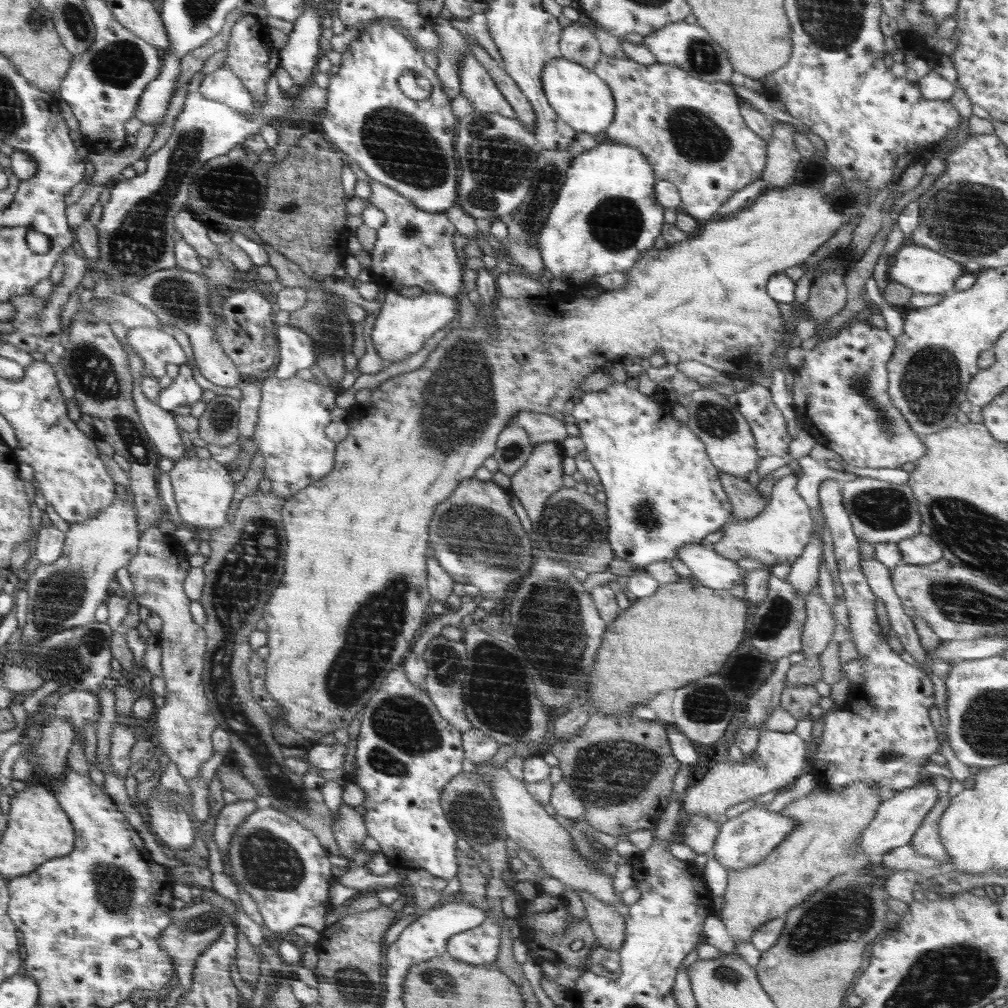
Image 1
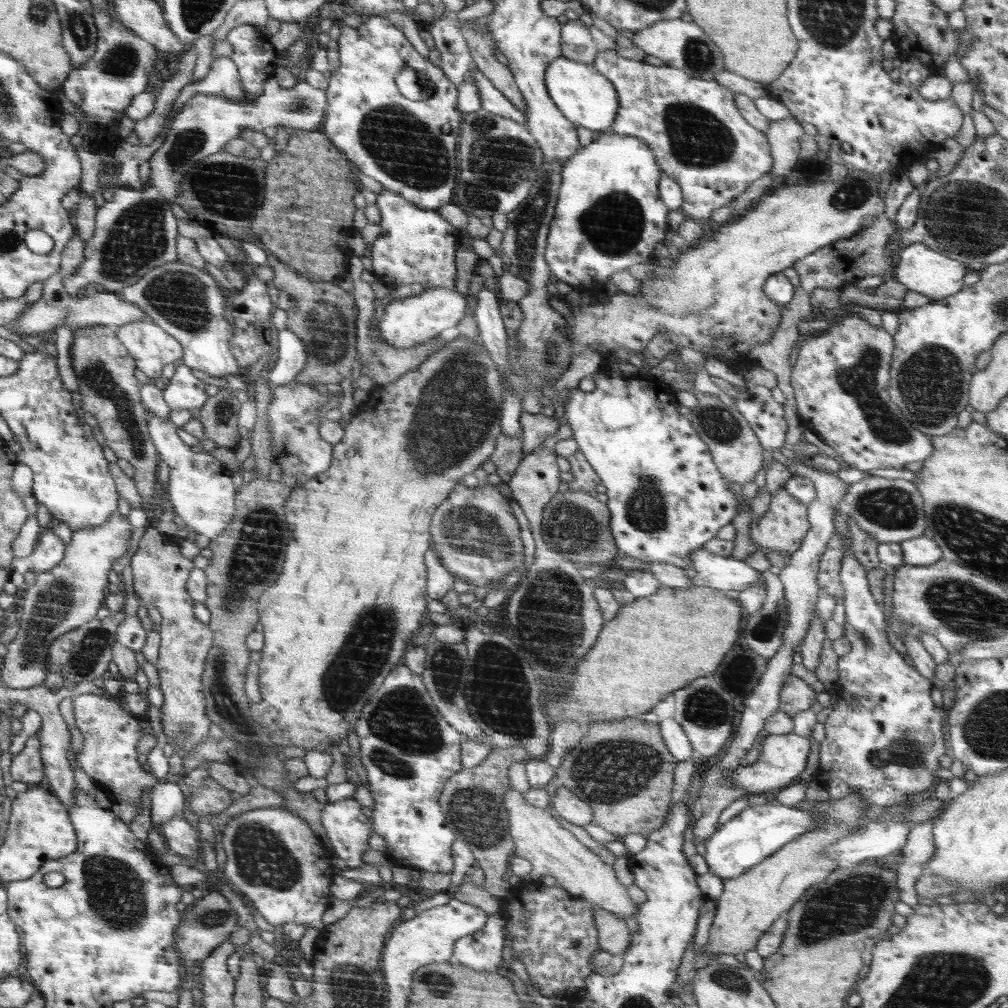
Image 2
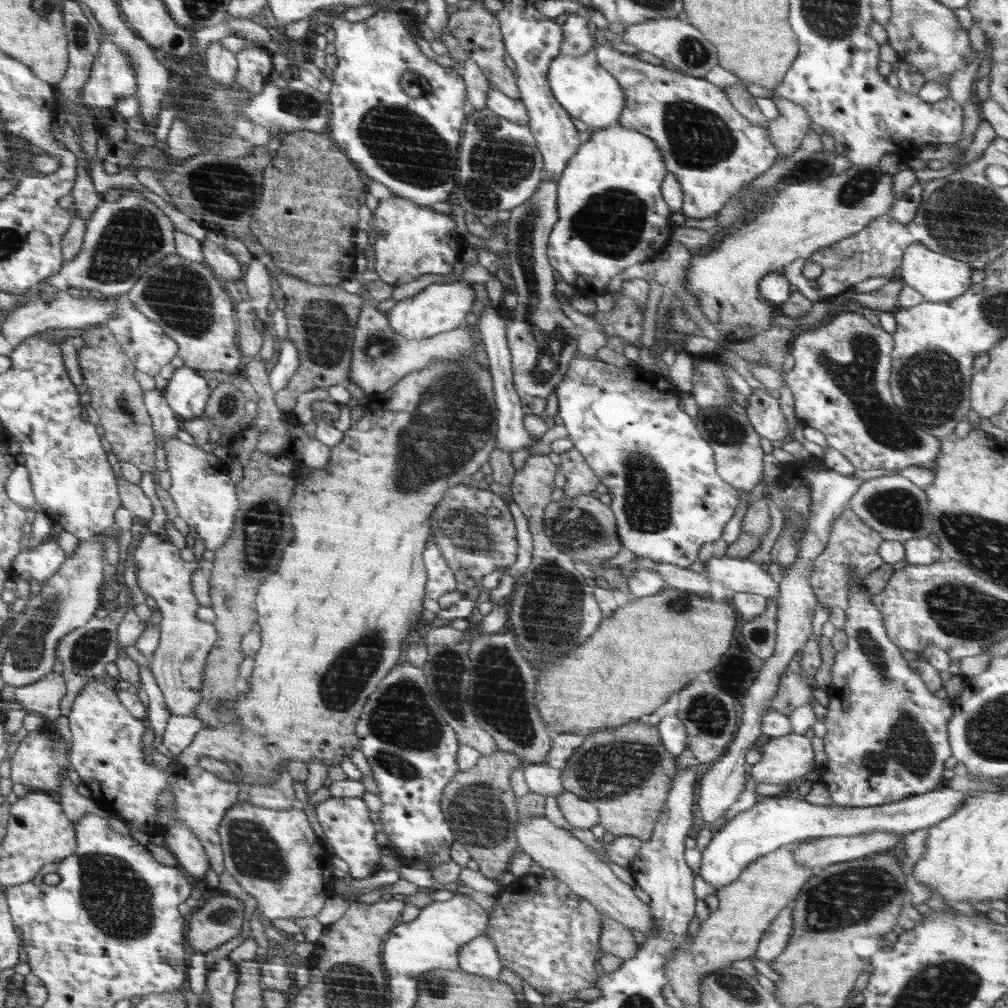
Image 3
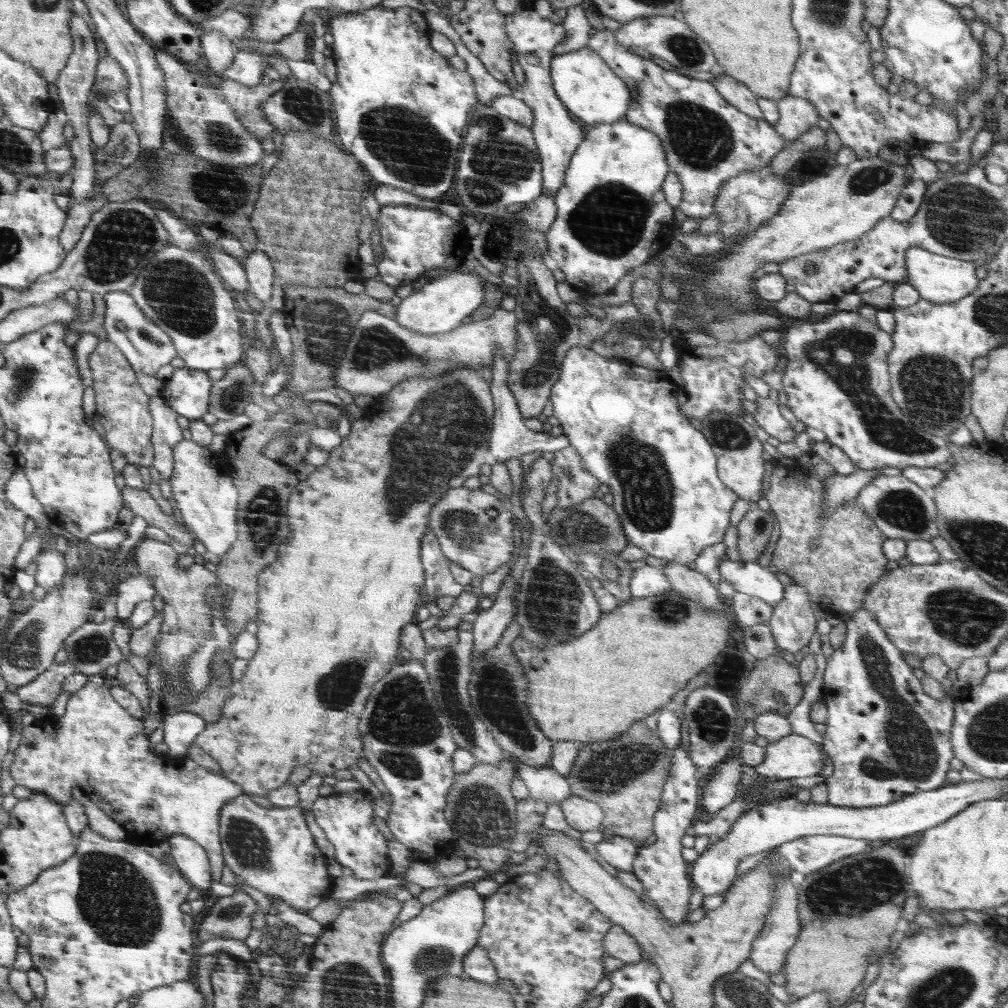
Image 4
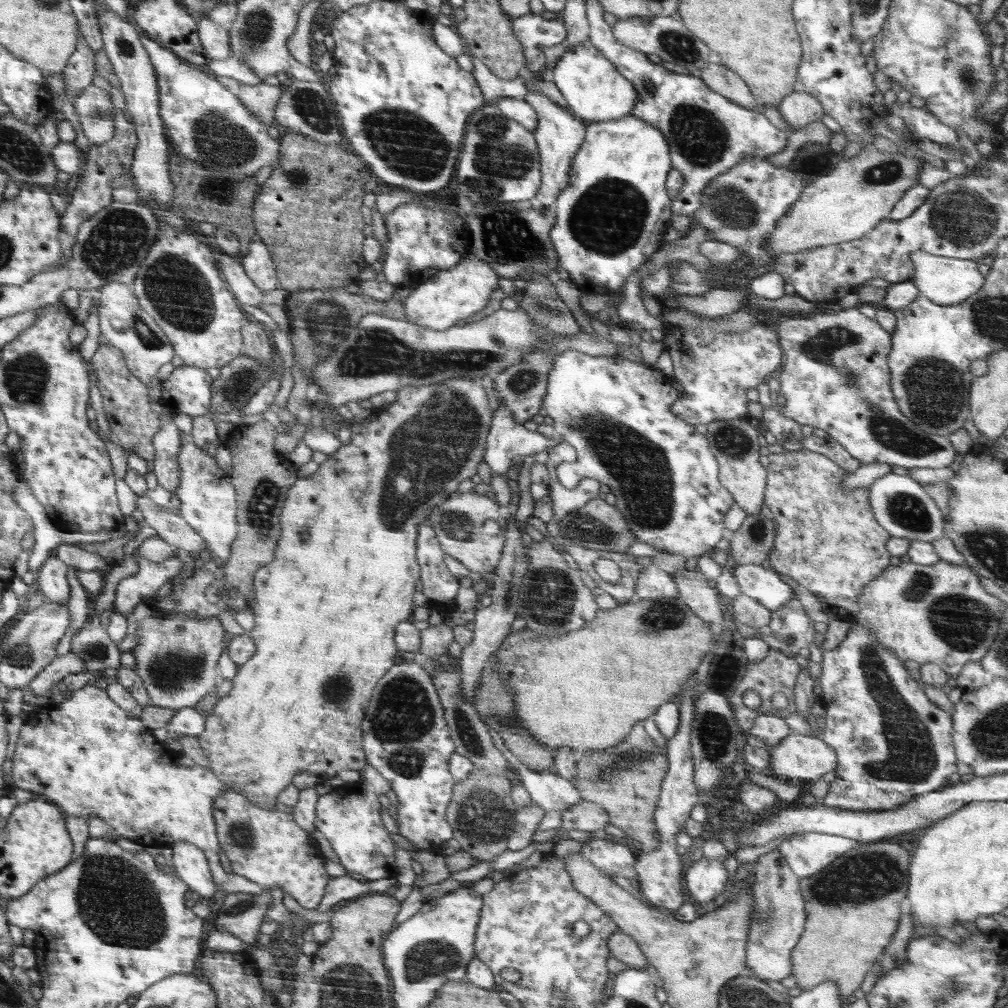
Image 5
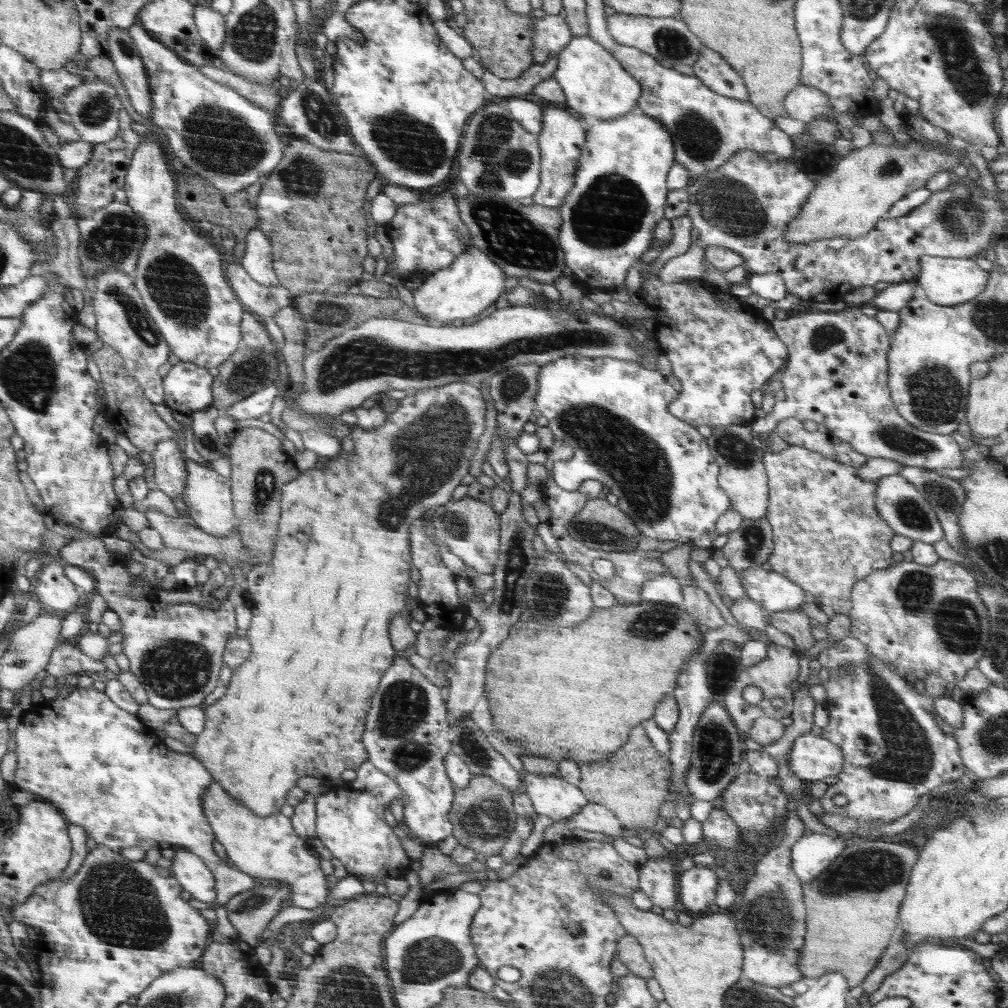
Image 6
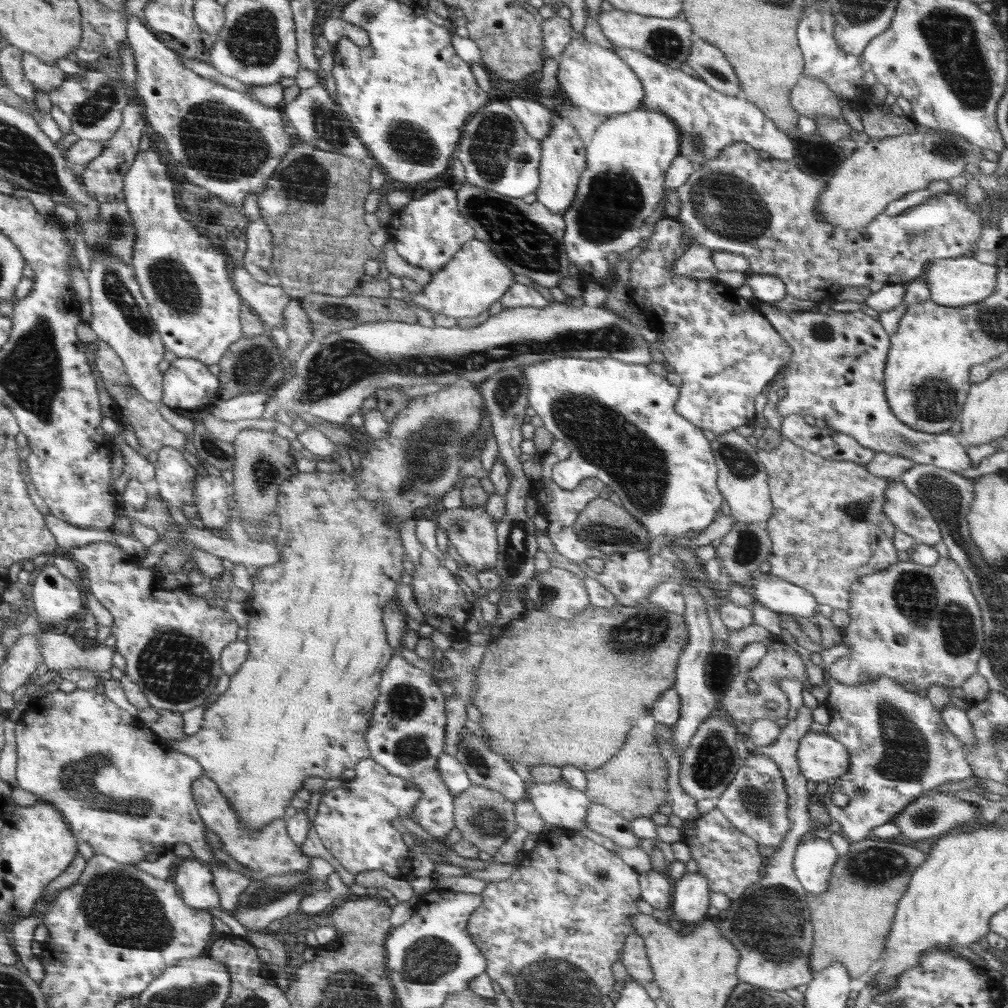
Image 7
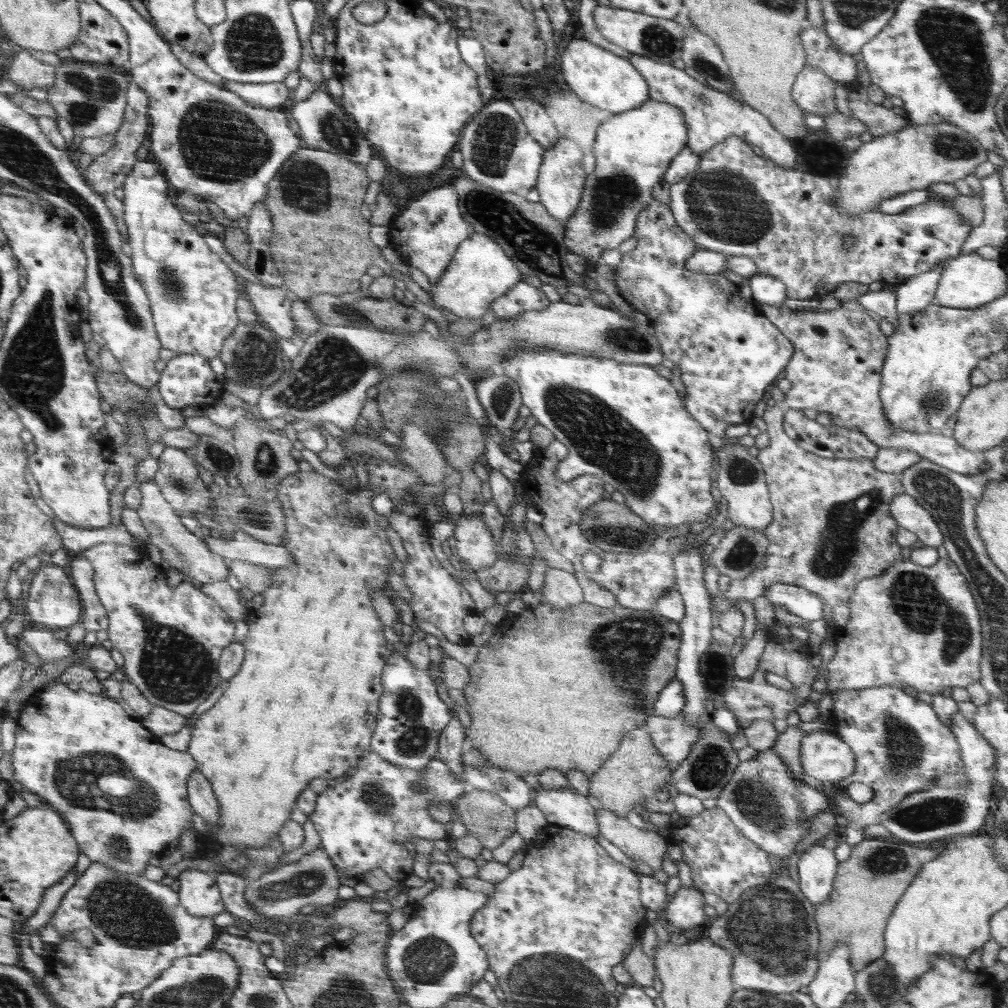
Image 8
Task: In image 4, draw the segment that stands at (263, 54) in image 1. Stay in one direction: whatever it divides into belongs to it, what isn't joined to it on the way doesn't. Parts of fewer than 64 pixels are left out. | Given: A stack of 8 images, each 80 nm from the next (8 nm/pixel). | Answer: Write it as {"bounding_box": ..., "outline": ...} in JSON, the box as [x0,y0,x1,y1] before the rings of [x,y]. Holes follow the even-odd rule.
{"bounding_box":[222,52,267,86],"outline":[[[238,52],[233,58],[233,63],[225,68],[222,77],[235,80],[244,86],[258,86],[260,78],[264,76],[267,68],[265,56],[260,53]]]}

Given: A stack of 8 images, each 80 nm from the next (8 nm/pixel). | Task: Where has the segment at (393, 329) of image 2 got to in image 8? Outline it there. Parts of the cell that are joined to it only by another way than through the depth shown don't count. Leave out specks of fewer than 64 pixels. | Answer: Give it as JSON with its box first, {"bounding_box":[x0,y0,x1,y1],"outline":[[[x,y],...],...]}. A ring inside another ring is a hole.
{"bounding_box":[432,232,522,319],"outline":[[[475,232],[459,245],[450,266],[438,284],[432,286],[432,302],[460,318],[482,319],[491,304],[521,280],[522,271],[503,247],[490,235]]]}

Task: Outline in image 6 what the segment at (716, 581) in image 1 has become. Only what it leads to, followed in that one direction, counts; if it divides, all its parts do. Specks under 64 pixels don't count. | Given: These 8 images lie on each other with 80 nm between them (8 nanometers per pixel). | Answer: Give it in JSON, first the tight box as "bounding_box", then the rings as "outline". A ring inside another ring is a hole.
{"bounding_box":[739,567,806,614],"outline":[[[754,567],[742,571],[739,578],[747,596],[770,614],[781,610],[802,611],[806,602],[805,591],[774,570]]]}

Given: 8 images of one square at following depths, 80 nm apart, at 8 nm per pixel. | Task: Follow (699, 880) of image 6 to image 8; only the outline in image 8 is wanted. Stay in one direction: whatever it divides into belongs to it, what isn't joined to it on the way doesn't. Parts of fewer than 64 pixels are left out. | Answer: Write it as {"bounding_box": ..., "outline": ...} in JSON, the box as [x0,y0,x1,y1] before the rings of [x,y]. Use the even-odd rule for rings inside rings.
{"bounding_box":[663,886,707,931],"outline":[[[681,886],[663,912],[669,928],[675,927],[683,931],[702,924],[707,918],[704,915],[704,904],[703,893],[698,888]]]}

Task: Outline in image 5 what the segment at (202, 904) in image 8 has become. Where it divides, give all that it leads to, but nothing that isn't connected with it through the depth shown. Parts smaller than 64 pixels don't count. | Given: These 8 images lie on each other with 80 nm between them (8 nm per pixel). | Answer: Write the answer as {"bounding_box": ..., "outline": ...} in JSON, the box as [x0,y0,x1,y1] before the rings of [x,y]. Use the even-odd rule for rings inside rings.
{"bounding_box":[170,842,216,900],"outline":[[[176,842],[171,846],[174,851],[173,865],[170,868],[188,886],[188,890],[197,893],[200,900],[210,900],[216,892],[216,882],[212,882],[213,874],[210,874],[207,856],[200,848],[196,848],[190,842]]]}

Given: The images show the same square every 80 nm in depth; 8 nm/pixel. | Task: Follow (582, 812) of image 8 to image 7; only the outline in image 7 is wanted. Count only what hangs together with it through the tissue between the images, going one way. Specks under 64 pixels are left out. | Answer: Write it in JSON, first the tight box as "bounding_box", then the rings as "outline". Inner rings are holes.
{"bounding_box":[526,779,592,832],"outline":[[[564,779],[549,783],[532,780],[532,783],[528,784],[526,798],[535,806],[536,812],[545,823],[574,832],[588,828],[586,816],[592,802],[584,791],[571,787]]]}

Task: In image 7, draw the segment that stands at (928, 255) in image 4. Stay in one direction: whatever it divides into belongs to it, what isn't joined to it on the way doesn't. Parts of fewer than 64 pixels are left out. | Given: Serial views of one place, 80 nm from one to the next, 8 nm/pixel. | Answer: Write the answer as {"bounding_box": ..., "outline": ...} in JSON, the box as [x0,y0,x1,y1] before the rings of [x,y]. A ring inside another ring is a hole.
{"bounding_box":[922,253,996,307],"outline":[[[969,253],[956,258],[931,260],[922,277],[929,286],[930,299],[941,306],[957,307],[988,298],[996,286],[996,273],[995,265],[980,263],[973,253]]]}

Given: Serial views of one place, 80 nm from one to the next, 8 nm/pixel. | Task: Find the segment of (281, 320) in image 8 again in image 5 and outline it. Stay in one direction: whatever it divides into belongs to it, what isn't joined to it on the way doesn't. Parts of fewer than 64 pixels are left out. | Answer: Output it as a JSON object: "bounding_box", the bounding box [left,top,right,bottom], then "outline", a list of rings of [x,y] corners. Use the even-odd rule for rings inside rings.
{"bounding_box":[219,253,289,307],"outline":[[[221,253],[219,263],[222,276],[227,279],[241,304],[256,307],[259,303],[283,306],[283,302],[288,298],[289,291],[279,286],[274,290],[260,290],[250,280],[237,257]]]}

